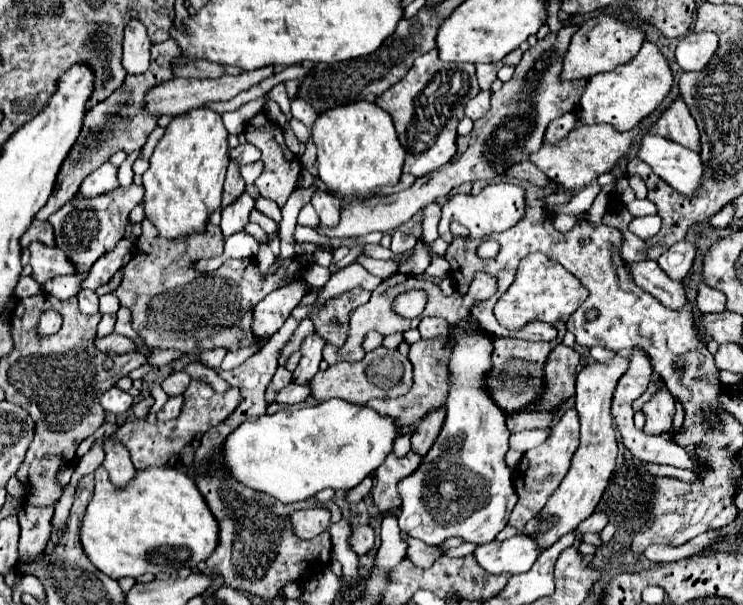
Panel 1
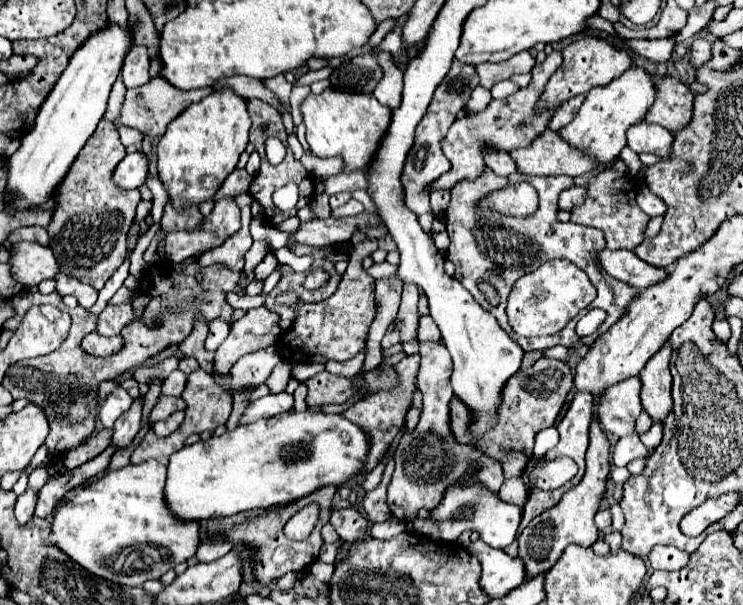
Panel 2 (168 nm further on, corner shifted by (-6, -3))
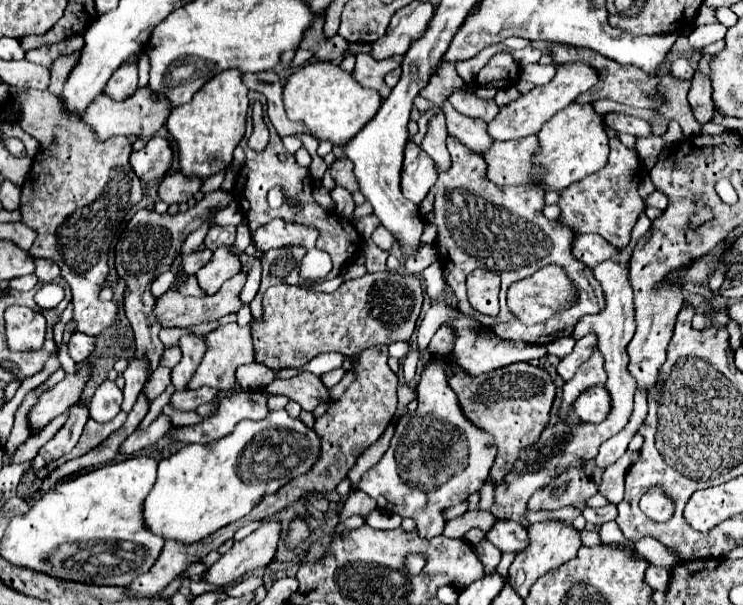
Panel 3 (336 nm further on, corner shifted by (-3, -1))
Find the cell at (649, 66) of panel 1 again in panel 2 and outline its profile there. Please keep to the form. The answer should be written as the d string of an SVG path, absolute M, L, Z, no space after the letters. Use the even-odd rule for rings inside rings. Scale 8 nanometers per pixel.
M630 67L626 73L612 79L608 85L592 87L580 111L564 129L560 129L560 135L574 147L588 151L600 163L610 163L626 147L626 131L632 125L644 121L644 115L648 113L654 101L656 85L652 81L652 75L644 67Z

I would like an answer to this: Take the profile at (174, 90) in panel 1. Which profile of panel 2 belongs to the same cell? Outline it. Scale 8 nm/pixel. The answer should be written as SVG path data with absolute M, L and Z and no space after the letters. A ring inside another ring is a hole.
M154 77L148 83L136 87L136 89L128 89L126 91L126 99L124 99L124 107L122 107L122 115L120 115L120 123L138 129L144 135L156 137L156 135L164 135L166 127L170 121L174 121L190 103L198 103L200 99L204 99L206 95L214 93L214 87L204 87L204 89L192 89L192 91L182 91L176 89L172 83L168 83L164 77Z

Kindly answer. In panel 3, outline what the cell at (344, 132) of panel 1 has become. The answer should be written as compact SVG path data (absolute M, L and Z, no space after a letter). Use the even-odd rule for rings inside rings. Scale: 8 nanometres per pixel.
M313 61L295 71L283 87L283 103L287 117L293 121L305 121L313 129L313 137L327 139L333 145L345 145L349 137L355 137L369 119L381 107L381 95L375 89L361 87L355 77L329 61Z

